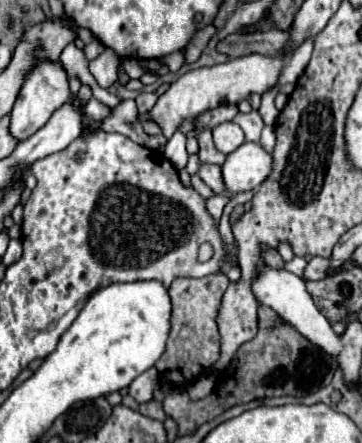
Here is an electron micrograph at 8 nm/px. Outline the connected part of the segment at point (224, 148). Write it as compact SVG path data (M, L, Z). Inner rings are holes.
M232 121L216 125L216 127L212 129L212 135L214 135L214 145L216 145L216 149L218 149L220 153L224 153L224 155L232 153L236 147L240 147L240 145L244 143L244 133L242 133L242 129L240 129L236 123L232 123Z

